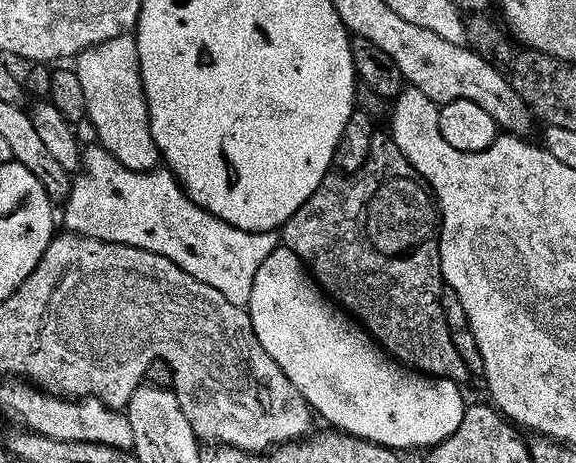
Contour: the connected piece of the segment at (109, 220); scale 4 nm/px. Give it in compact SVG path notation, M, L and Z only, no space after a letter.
M100 147L86 148L83 156L83 172L76 178L73 192L63 205L63 209L65 209L64 228L68 232L83 237L87 241L102 241L108 245L126 245L131 249L154 253L178 265L199 283L213 287L231 303L242 307L248 306L255 287L255 275L259 275L259 267L263 267L263 263L267 263L267 259L276 249L282 248L282 238L276 232L248 233L231 227L226 221L220 221L206 209L199 208L186 195L177 178L168 171L136 173L120 165L106 149Z

